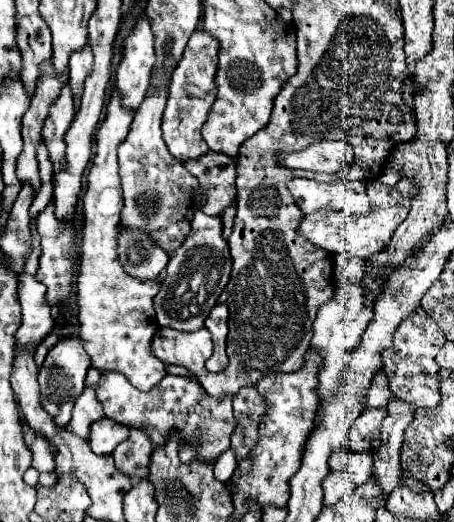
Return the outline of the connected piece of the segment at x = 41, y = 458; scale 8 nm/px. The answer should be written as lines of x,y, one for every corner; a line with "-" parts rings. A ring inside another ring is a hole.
36,433
30,451
32,451
32,467
36,471
40,473
54,471
54,449
50,449
50,441
46,441
46,437
38,437

